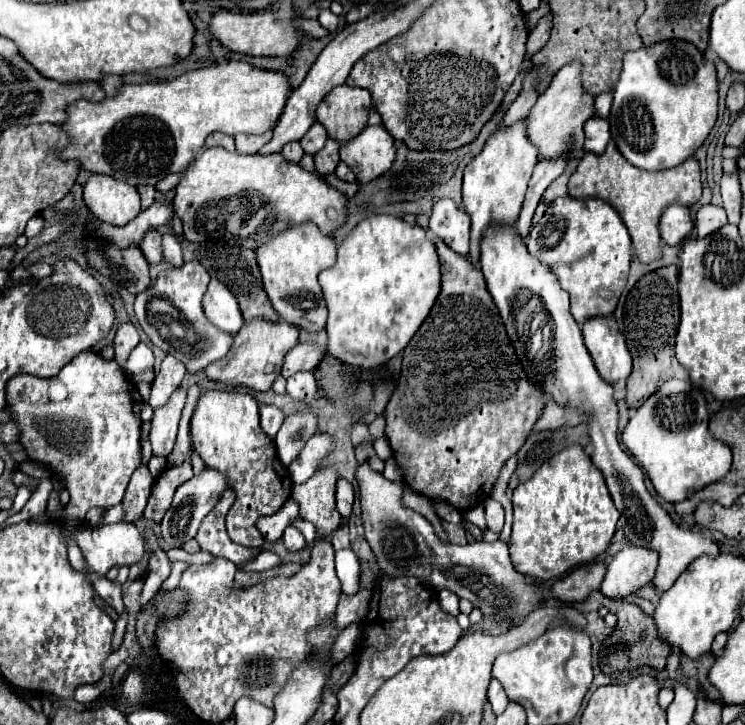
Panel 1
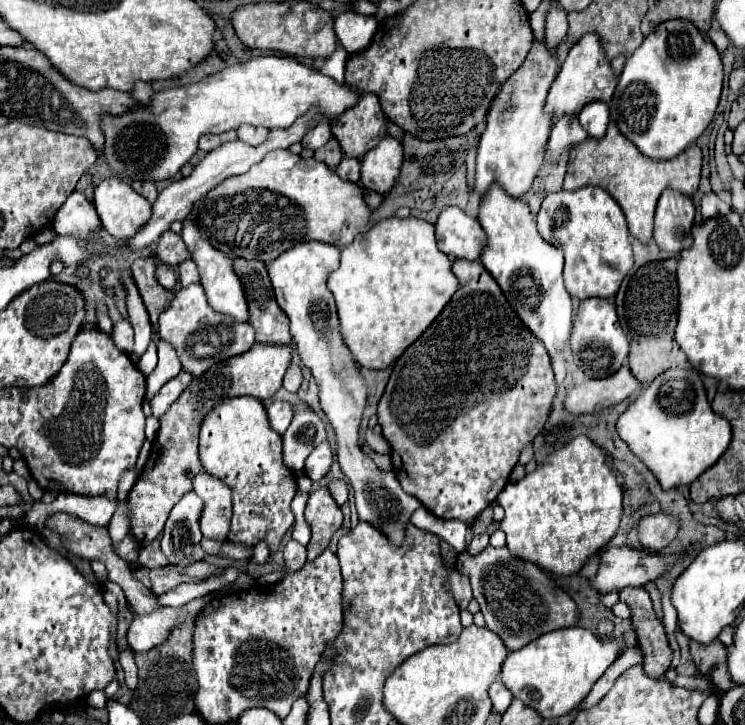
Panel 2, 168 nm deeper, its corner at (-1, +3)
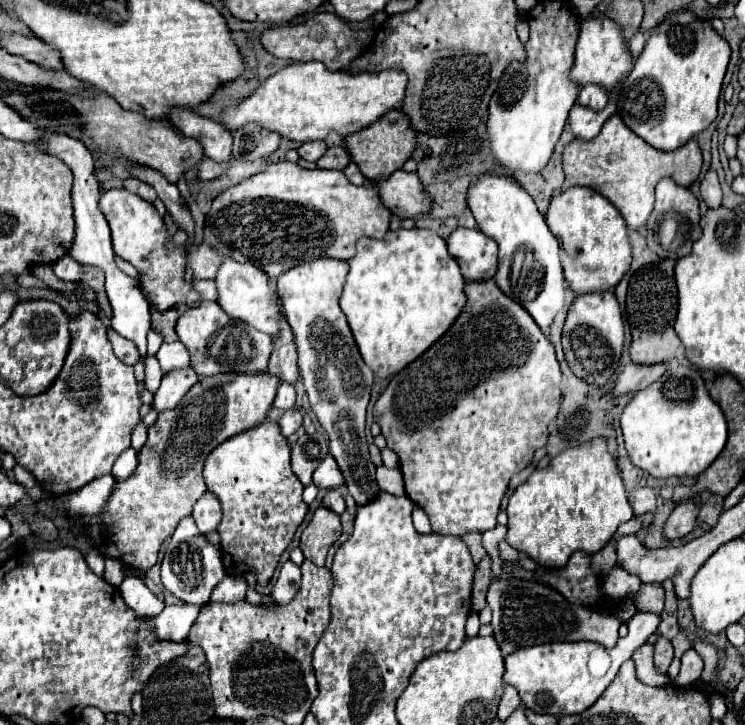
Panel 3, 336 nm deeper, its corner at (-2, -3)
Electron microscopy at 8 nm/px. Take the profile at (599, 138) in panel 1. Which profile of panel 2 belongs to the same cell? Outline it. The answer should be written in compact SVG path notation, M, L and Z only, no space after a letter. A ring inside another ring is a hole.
M590 104L590 108L582 108L582 112L578 114L578 120L590 138L602 140L602 136L606 134L608 122L610 122L608 106L606 104Z

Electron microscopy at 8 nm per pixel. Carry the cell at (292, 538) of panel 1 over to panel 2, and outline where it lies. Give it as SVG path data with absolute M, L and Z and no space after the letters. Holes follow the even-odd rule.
M288 540L288 544L284 546L284 560L286 560L286 568L290 572L300 570L306 562L306 546L302 546L296 540Z

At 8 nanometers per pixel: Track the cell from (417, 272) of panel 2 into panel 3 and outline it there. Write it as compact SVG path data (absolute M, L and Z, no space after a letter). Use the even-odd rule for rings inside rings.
M389 230L385 238L361 238L357 242L357 254L349 260L349 276L341 294L341 310L353 330L355 342L365 364L379 378L389 378L417 360L423 350L429 350L463 312L465 298L465 278L457 260L447 252L445 240L433 230Z

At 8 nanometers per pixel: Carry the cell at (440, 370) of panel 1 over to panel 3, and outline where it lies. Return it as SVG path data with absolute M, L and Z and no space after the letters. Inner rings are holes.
M493 280L467 282L465 294L467 294L467 306L461 312L461 316L455 320L455 324L447 330L447 334L439 342L435 342L421 358L417 358L405 370L393 376L385 392L375 402L375 420L381 426L383 436L387 438L387 448L391 448L399 456L399 470L405 478L407 496L427 512L433 532L443 536L463 536L467 532L485 532L495 528L495 516L499 512L501 498L509 488L511 476L515 476L525 466L529 466L535 450L547 444L549 424L557 418L561 406L561 390L559 390L561 370L555 358L555 348L549 342L549 338L541 332L541 328L535 324L535 320L527 314L527 310L523 310L523 306L519 306L515 300L507 298Z

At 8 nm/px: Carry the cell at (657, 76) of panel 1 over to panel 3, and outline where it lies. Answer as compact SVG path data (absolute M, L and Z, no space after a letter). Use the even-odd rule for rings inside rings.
M693 12L669 14L649 36L617 98L623 122L657 150L671 152L717 118L717 100L729 64L729 42Z

